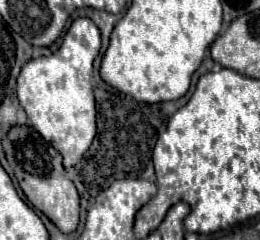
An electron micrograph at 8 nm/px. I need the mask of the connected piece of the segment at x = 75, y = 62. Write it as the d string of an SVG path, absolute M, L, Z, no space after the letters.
M75 18L71 28L67 30L63 44L57 52L49 56L31 58L17 78L17 96L21 106L25 108L31 126L63 156L63 166L71 168L75 166L81 156L87 152L95 138L95 98L93 98L93 84L91 84L91 72L93 72L93 60L101 50L101 34L99 28L91 18Z

